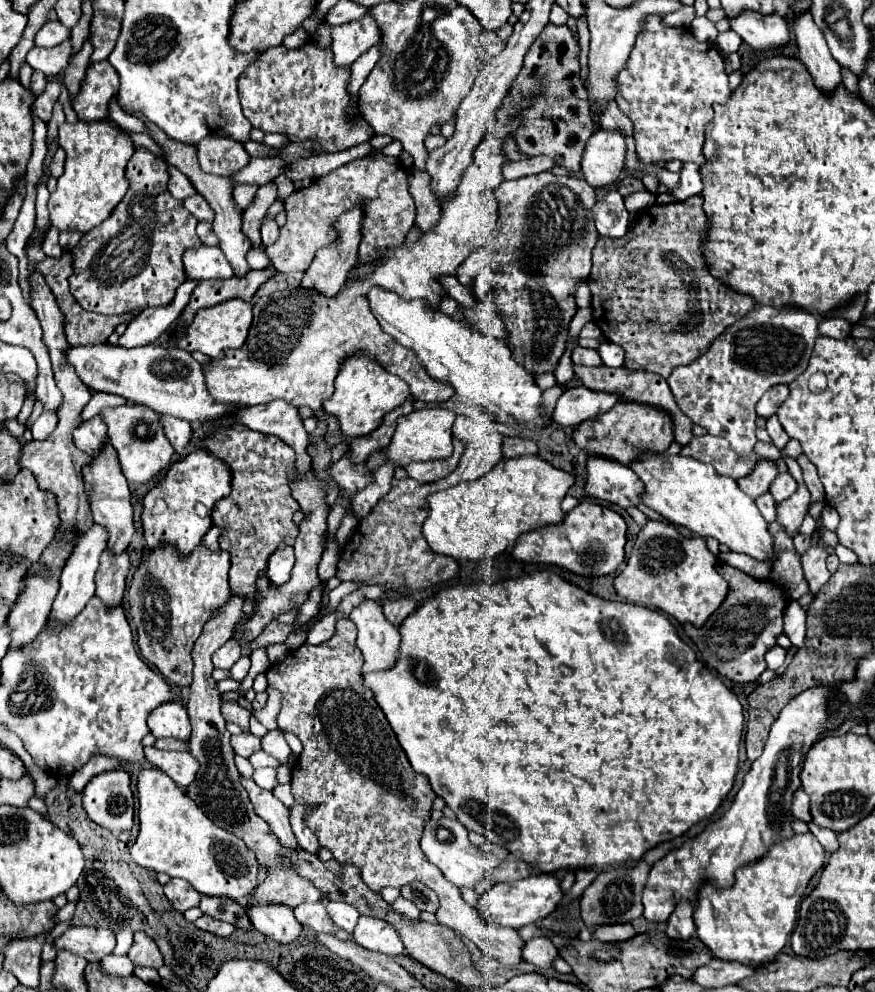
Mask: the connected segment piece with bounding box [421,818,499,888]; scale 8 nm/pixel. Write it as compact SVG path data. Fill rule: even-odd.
M441 818L441 820L431 820L425 828L425 834L421 838L421 850L425 852L425 856L435 864L439 866L439 870L443 872L443 876L459 886L459 888L475 888L481 880L485 880L485 876L499 864L499 860L491 854L485 854L481 852L479 846L473 846L467 838L467 828L459 822L459 820L449 820L449 818ZM437 826L443 826L447 830L451 830L453 834L453 840L451 842L439 842L437 840Z

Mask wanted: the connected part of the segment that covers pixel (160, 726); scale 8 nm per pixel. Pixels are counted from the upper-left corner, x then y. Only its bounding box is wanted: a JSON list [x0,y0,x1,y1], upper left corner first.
[147,702,191,740]

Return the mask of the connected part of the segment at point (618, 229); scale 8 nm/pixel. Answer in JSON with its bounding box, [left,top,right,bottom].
[593,190,629,240]

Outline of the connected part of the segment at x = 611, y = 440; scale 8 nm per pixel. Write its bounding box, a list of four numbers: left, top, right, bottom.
[573,402,673,464]

